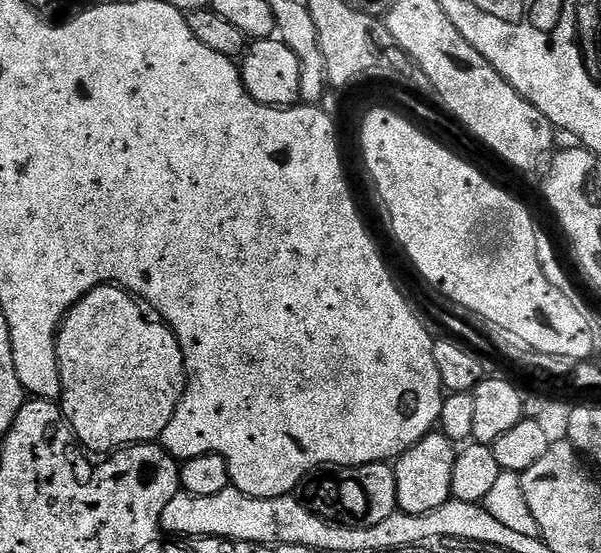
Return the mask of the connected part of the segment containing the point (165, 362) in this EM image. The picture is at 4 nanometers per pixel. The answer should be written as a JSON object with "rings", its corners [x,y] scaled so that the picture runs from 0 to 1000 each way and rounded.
{"rings":[[[166,514],[110,568],[95,595],[95,660],[101,687],[98,736],[126,801],[143,819],[186,821],[218,803],[266,797],[311,693],[304,633],[275,577],[243,542],[228,541],[193,514]]]}

